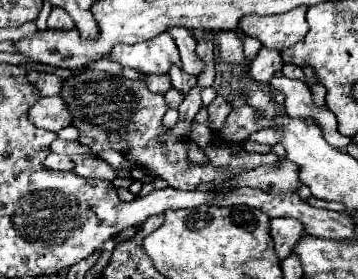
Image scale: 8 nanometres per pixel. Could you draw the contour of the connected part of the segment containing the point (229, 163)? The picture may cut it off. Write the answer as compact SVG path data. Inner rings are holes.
M85 70L77 76L63 80L61 98L65 98L71 114L73 126L81 132L81 142L89 146L93 152L103 148L115 148L123 152L125 158L143 166L147 172L167 180L171 188L179 190L195 190L203 182L213 182L219 178L221 170L247 170L261 164L273 164L279 160L277 154L249 154L241 150L233 154L221 146L207 146L205 154L209 154L209 166L189 166L185 158L185 140L181 138L167 138L165 144L157 142L157 138L169 128L161 124L165 110L169 108L163 94L153 94L145 82L125 80L121 76L113 76L99 70Z

